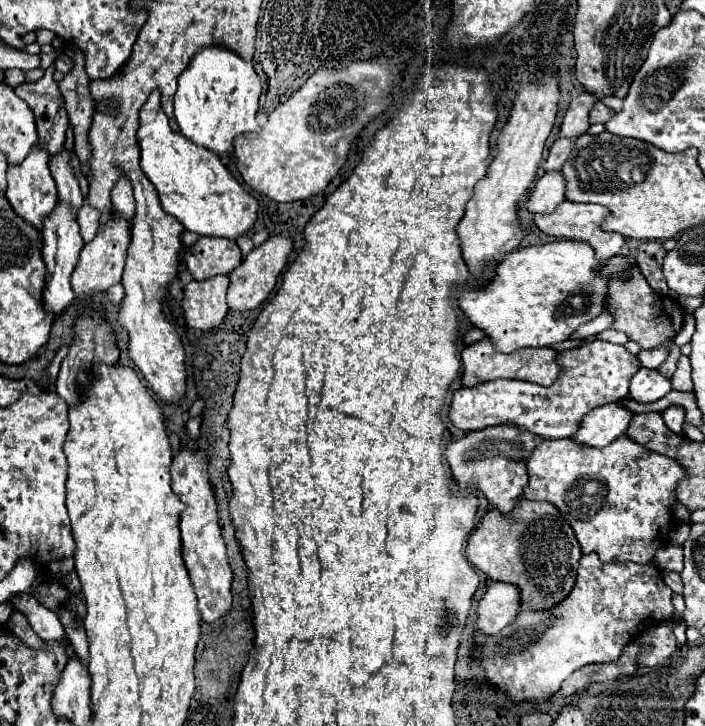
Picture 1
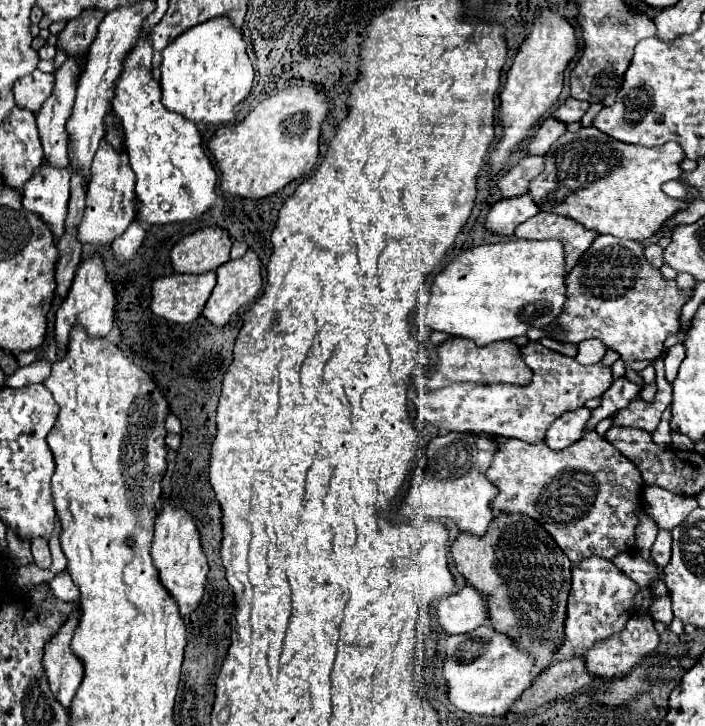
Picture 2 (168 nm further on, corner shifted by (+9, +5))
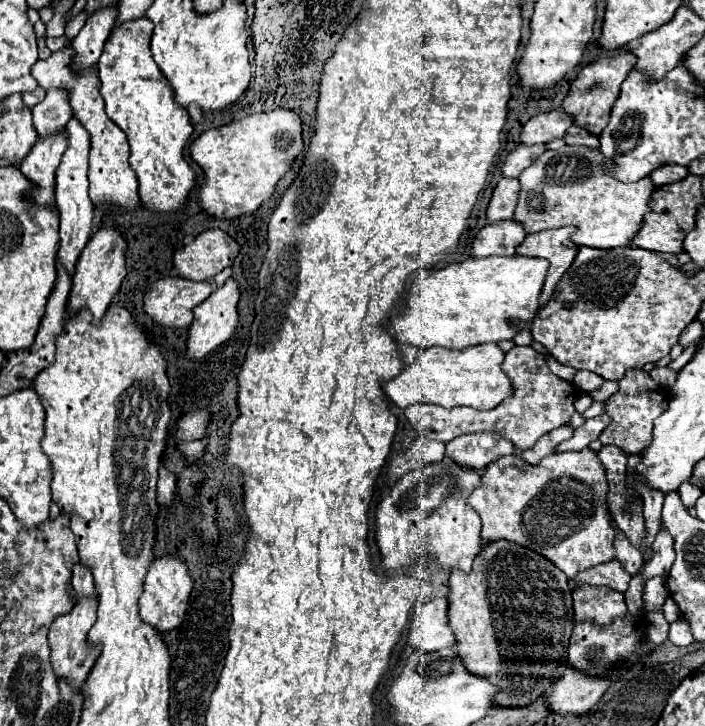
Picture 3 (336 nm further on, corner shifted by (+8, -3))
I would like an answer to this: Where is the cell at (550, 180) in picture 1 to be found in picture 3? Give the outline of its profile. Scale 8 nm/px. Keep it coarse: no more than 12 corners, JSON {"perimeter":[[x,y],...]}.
{"perimeter":[[513,220],[483,226],[473,258],[513,256],[525,230]]}

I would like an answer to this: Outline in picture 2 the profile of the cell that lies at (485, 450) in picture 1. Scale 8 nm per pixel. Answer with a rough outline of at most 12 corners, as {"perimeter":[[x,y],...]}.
{"perimeter":[[448,432],[426,448],[400,514],[482,536],[498,440]]}

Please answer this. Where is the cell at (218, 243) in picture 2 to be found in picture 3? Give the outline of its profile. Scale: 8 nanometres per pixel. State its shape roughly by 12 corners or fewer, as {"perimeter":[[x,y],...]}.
{"perimeter":[[205,230],[173,254],[183,278],[211,280],[231,266],[239,244]]}

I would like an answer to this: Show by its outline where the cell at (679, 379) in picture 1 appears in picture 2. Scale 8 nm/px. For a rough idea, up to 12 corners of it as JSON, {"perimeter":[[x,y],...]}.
{"perimeter":[[671,405],[662,413],[652,440],[666,448],[671,443]]}

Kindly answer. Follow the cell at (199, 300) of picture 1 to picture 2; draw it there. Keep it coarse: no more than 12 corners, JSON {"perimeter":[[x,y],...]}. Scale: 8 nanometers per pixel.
{"perimeter":[[216,272],[172,274],[152,284],[152,312],[200,318]]}

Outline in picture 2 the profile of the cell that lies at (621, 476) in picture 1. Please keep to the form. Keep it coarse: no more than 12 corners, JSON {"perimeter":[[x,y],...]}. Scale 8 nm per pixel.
{"perimeter":[[596,432],[506,438],[494,510],[574,564],[636,546],[644,480]]}

